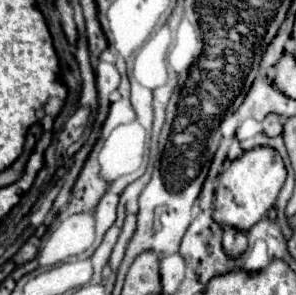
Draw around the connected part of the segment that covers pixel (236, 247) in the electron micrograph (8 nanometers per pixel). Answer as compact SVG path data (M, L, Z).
M227 226L223 230L223 248L229 256L239 256L247 250L247 234L233 228L233 226Z

